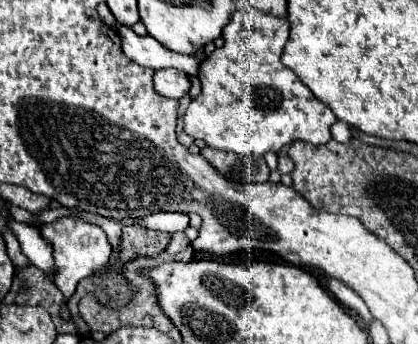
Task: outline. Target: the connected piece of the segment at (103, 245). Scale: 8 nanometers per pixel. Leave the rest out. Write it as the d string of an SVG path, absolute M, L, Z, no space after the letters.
M60 217L54 223L40 225L42 237L54 247L54 271L52 271L52 283L62 291L66 299L74 293L80 279L90 277L96 273L96 269L108 265L110 259L110 243L106 239L104 229L92 223L84 223L72 217Z

